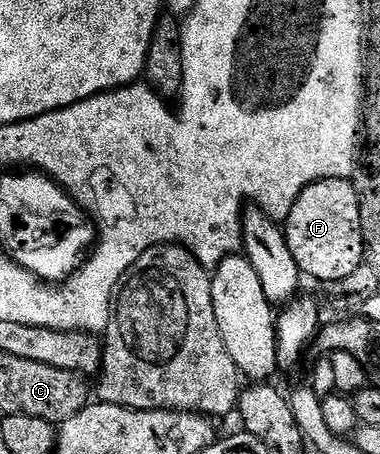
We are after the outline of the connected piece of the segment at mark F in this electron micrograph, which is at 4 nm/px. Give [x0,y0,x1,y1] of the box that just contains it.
[284,177,364,283]

